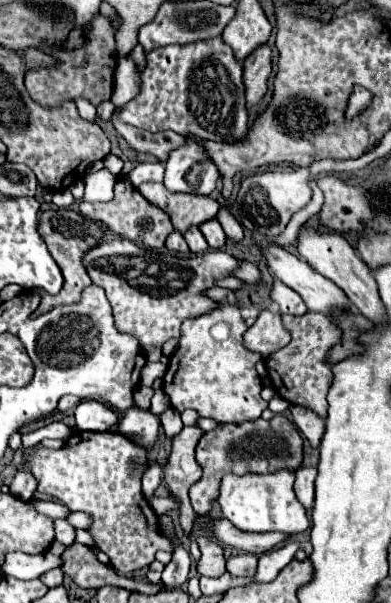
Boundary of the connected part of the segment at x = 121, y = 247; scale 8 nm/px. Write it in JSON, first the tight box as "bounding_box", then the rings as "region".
{"bounding_box":[83,239,241,351],"region":[[[127,239],[101,241],[91,247],[83,265],[91,281],[105,289],[105,295],[113,307],[115,327],[121,333],[133,335],[143,351],[163,347],[169,339],[181,339],[181,323],[219,309],[219,303],[205,295],[215,281],[233,277],[241,261],[225,251],[209,251],[195,257],[177,257],[163,251],[149,251],[137,247]]]}

